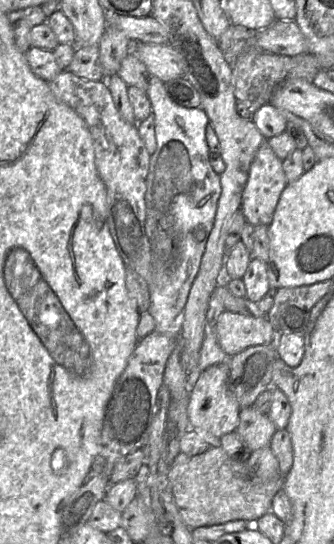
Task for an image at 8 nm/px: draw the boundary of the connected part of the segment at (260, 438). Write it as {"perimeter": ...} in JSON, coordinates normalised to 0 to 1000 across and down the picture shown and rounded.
{"perimeter":[[[757,748],[719,752],[713,781],[704,790],[749,829],[808,818],[826,792],[799,761],[784,761]]]}

